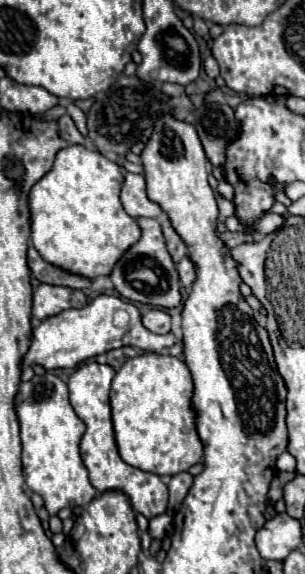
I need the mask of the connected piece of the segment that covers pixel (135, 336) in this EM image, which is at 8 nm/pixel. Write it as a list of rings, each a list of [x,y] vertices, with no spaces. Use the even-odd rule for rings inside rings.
[[[101,294],[93,298],[87,306],[79,310],[65,310],[53,318],[43,320],[37,328],[33,328],[33,344],[29,346],[29,352],[23,358],[23,364],[33,366],[39,364],[45,370],[55,368],[75,368],[87,358],[99,356],[103,352],[131,346],[143,352],[161,352],[163,348],[171,348],[175,344],[175,334],[169,332],[165,336],[147,332],[141,322],[141,312],[133,302],[125,302],[117,296]],[[123,314],[123,320],[121,316]]]

